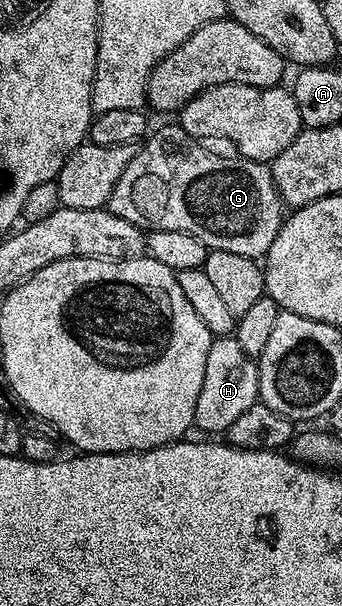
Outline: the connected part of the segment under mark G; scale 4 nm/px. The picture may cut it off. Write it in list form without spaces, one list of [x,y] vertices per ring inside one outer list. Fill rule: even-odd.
[[[176,122],[155,132],[156,129],[143,141],[130,166],[122,170],[122,178],[118,178],[108,199],[108,211],[145,230],[182,230],[194,234],[209,250],[230,250],[230,254],[242,254],[255,261],[267,256],[286,219],[286,208],[274,186],[271,167],[236,154],[223,156],[220,152],[211,152],[207,143],[186,134]]]

